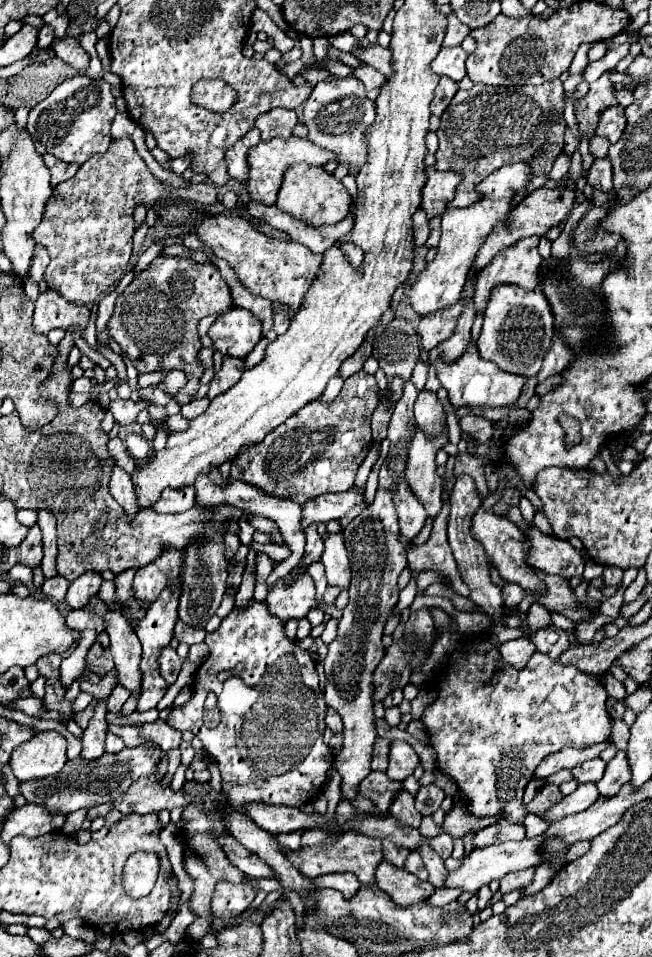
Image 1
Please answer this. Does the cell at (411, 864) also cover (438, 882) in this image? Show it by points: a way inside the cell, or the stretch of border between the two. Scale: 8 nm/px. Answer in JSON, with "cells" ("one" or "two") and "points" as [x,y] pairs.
{"cells":"two","points":[[419,852],[419,854],[422,856],[422,861],[424,862],[425,868],[428,870],[429,873],[428,880]]}

